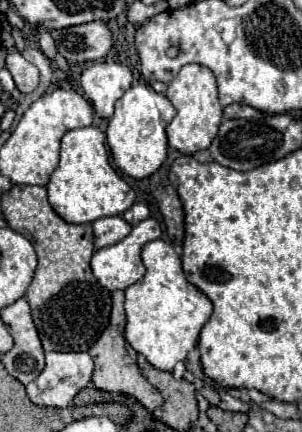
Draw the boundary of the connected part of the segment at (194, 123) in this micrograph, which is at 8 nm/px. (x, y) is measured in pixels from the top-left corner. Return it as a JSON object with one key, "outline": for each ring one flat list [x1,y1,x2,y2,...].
{"outline":[[187,64,169,82,165,96,171,100,171,104,177,110,175,118,165,128,169,148,183,154,195,154,199,150,209,148,211,140,217,136,221,118,223,118,223,108,217,98,217,82,213,72,201,64]]}

